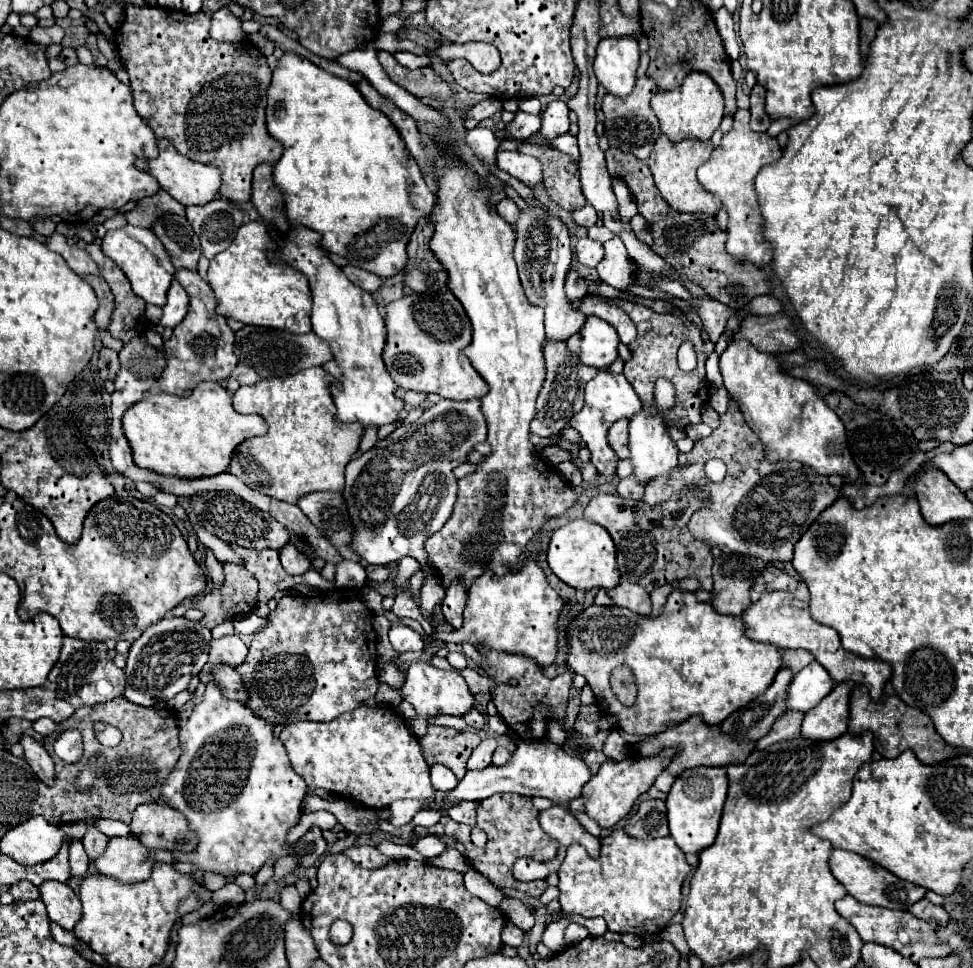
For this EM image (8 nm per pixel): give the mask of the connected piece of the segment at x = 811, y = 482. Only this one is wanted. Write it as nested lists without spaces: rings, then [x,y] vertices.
[[[730,401],[728,411],[720,417],[720,427],[712,431],[710,437],[696,441],[694,449],[690,453],[680,453],[678,465],[674,473],[668,479],[652,481],[652,485],[646,487],[646,495],[650,495],[650,505],[658,503],[660,495],[672,495],[680,491],[680,487],[696,483],[696,481],[706,481],[704,473],[704,463],[708,459],[722,459],[728,467],[728,473],[722,483],[702,483],[710,491],[710,499],[704,509],[696,511],[688,523],[690,533],[698,539],[704,541],[710,547],[720,547],[722,551],[732,551],[732,553],[748,553],[748,557],[760,557],[768,561],[792,561],[794,545],[802,537],[802,533],[812,525],[812,521],[822,513],[822,509],[830,507],[838,499],[838,489],[834,489],[828,483],[828,477],[818,475],[812,467],[796,463],[796,461],[778,461],[772,463],[768,461],[764,451],[764,445],[756,437],[756,433],[748,427],[748,423],[742,417],[742,411],[736,401]]]

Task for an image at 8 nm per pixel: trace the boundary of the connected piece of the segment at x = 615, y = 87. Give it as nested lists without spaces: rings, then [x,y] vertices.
[[[632,35],[608,37],[598,43],[594,73],[598,83],[616,97],[632,93],[638,69],[638,41]]]

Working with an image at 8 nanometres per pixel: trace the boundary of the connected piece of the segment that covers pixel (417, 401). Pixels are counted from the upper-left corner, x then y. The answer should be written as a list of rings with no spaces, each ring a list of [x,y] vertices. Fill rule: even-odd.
[[[398,389],[398,397],[400,397],[406,405],[414,405],[414,407],[422,405],[422,401],[426,399],[426,395],[420,395],[420,393],[416,393],[416,391],[404,391],[404,389]]]

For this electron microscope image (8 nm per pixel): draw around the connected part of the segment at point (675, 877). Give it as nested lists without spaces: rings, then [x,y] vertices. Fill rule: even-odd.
[[[614,829],[602,839],[598,859],[590,859],[579,844],[567,849],[566,859],[558,871],[558,901],[566,917],[604,917],[608,931],[632,933],[640,939],[648,939],[660,935],[668,921],[680,911],[682,881],[688,873],[690,865],[672,837],[640,841],[628,837],[622,829]]]

